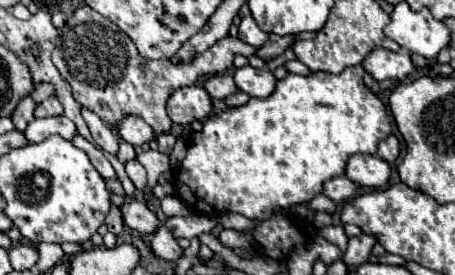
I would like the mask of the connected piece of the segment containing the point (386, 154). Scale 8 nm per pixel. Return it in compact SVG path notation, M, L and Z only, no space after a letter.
M390 134L386 140L380 142L378 156L384 158L386 162L394 162L398 158L398 154L400 154L400 142L398 142L398 138L394 134Z

